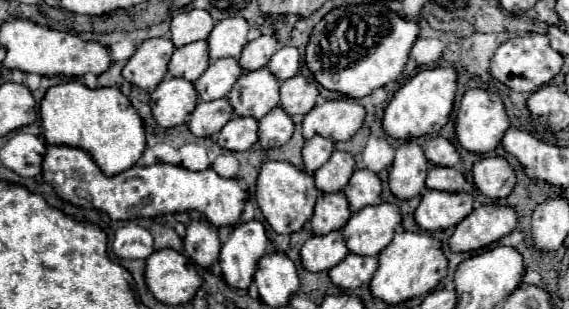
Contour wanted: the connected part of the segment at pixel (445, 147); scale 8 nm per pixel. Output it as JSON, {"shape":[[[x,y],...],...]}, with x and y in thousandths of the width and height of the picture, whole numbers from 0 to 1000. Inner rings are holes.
{"shape":[[[764,440],[750,460],[747,505],[754,511],[761,537],[803,537],[807,531],[807,498],[800,472],[779,440]]]}

